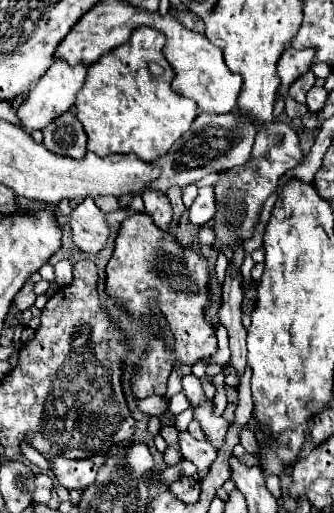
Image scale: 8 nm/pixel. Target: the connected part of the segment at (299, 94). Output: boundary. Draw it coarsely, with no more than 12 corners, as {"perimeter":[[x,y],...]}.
{"perimeter":[[314,73],[300,75],[288,95],[306,103],[306,93],[314,85]]}

